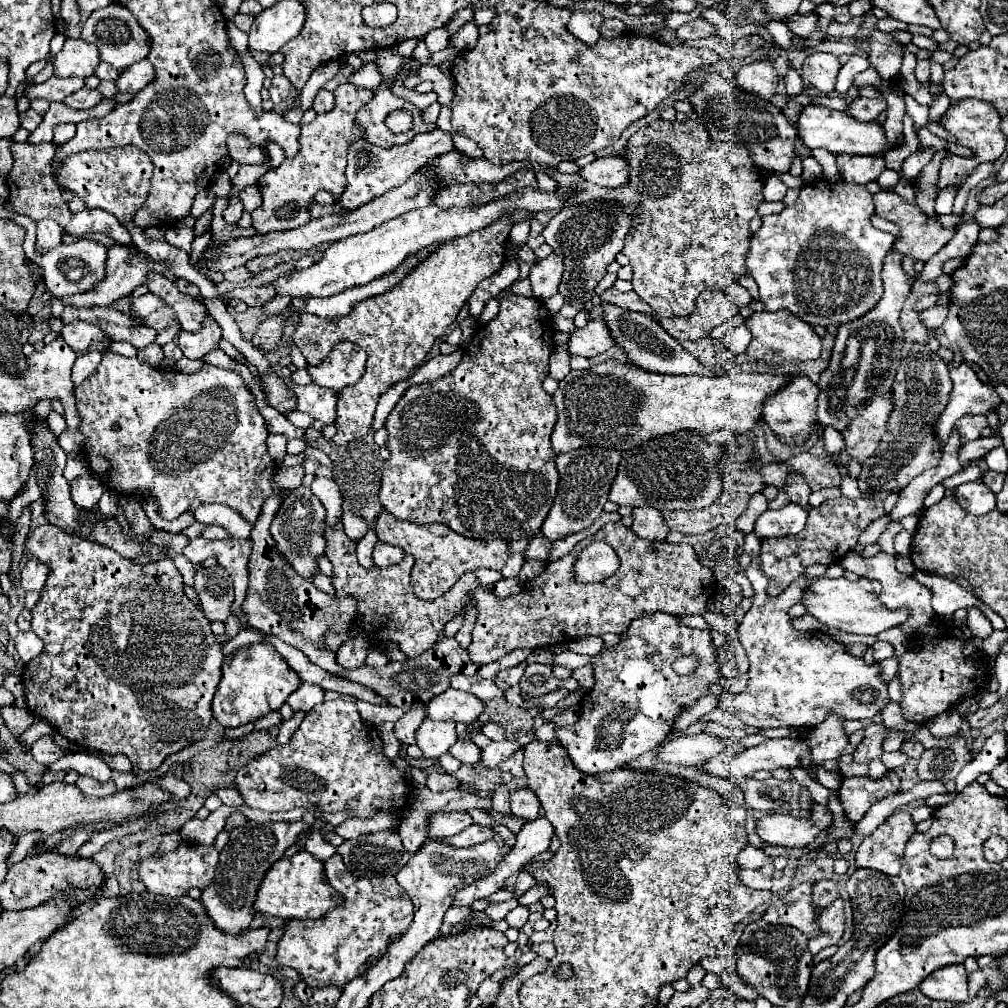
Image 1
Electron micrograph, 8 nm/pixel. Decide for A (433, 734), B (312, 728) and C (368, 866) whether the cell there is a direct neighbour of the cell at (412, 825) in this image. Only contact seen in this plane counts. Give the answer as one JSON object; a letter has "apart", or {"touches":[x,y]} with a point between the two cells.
{"A":"apart","B":{"touches":[408,799]},"C":{"touches":[402,843]}}

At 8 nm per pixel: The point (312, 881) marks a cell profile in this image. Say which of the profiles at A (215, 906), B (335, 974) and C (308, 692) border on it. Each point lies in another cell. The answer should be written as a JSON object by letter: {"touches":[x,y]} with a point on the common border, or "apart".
{"A":{"touches":[261,884]},"B":{"touches":[313,918]},"C":"apart"}

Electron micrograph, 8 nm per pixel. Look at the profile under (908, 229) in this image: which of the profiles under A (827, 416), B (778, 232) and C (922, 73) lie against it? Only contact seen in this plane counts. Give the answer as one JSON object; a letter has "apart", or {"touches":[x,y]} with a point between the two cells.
{"A":{"touches":[897,251]},"B":{"touches":[874,204]},"C":"apart"}

